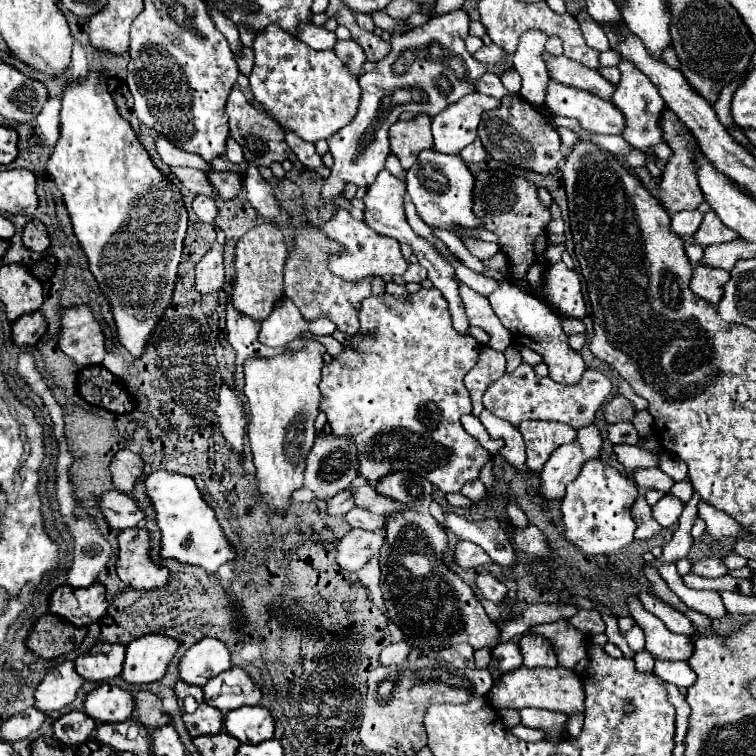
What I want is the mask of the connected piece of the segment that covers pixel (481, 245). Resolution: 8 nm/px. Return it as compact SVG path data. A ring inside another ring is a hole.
M470 240L470 242L466 244L466 248L468 248L476 258L480 258L480 260L490 260L490 258L494 258L494 256L498 254L498 244L484 242L484 240L480 240L480 242L474 240L474 244L472 244L472 240Z

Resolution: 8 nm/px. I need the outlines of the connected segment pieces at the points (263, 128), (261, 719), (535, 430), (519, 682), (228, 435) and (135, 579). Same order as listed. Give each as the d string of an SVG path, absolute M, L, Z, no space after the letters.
M234 88L228 96L228 104L226 104L226 114L230 118L230 136L242 146L244 150L244 158L250 160L254 166L264 166L270 168L272 162L284 162L290 158L292 150L284 140L284 132L282 128L264 112L258 112L248 100L246 96Z
M244 706L224 716L224 730L242 744L260 744L274 736L274 720L262 706Z
M524 420L520 432L526 442L526 468L532 472L540 472L558 446L570 444L576 438L576 430L562 422Z
M518 668L512 670L504 676L500 676L500 680L492 686L492 690L488 692L488 700L496 706L496 708L514 708L514 710L522 710L522 708L542 708L542 710L554 710L554 712L562 712L566 716L572 716L576 712L584 712L584 688L582 688L582 680L580 676L576 676L574 670L570 668Z
M230 386L220 388L220 400L218 400L218 432L224 438L224 442L236 452L238 456L244 454L242 450L242 438L244 438L244 428L246 428L246 414L242 408L242 402L238 400L236 392Z
M140 528L122 530L118 536L116 574L122 582L136 590L154 590L168 582L168 570L158 568L150 560L150 534Z

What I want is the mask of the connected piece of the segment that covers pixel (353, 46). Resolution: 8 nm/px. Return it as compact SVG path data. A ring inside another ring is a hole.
M338 40L336 46L334 46L334 52L336 52L336 56L338 56L344 64L348 64L358 76L364 72L364 70L362 70L362 64L366 62L366 56L364 56L362 48L360 48L354 40Z

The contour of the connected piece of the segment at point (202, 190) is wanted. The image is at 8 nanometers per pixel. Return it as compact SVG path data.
M170 168L170 172L182 182L184 188L188 188L194 194L204 194L204 196L212 196L214 188L208 182L204 170L196 170L196 168Z

